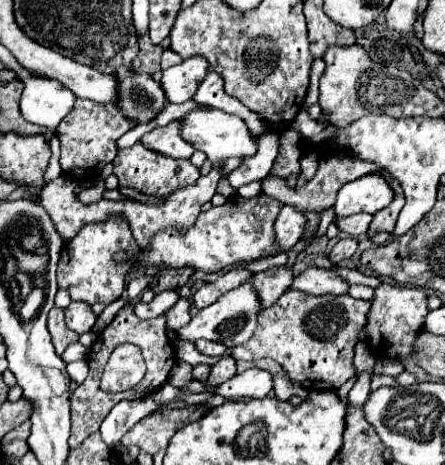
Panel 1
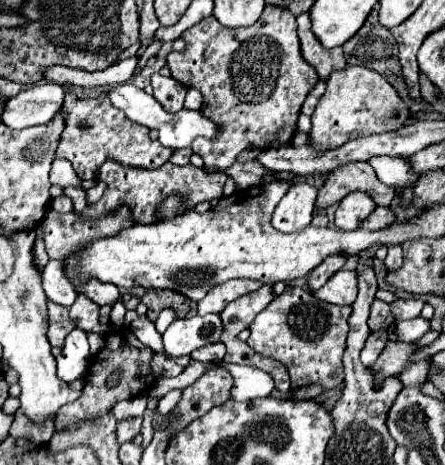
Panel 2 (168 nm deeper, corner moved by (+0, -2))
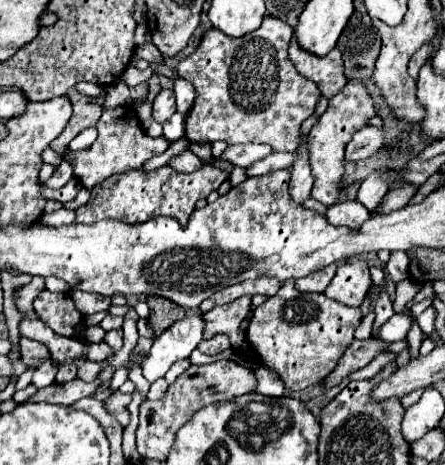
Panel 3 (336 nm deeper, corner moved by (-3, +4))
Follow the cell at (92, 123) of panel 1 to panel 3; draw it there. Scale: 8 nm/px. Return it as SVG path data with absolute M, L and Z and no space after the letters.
M122 105L122 107L108 109L102 113L102 117L98 121L98 137L88 149L66 153L66 157L74 169L74 179L78 179L78 183L84 189L94 189L106 177L112 177L116 173L124 173L130 169L140 169L144 161L148 161L150 157L154 157L158 153L164 153L168 149L168 145L170 143L164 137L158 137L158 139L148 137L140 127L136 111L128 105Z

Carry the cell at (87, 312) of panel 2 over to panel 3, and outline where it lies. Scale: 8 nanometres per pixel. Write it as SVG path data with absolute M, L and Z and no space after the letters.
M72 289L72 291L70 291L70 297L74 299L76 309L78 309L82 315L92 315L92 313L96 313L96 311L108 311L108 307L112 305L110 297L102 297L102 295L94 295L94 293L78 291L78 289Z

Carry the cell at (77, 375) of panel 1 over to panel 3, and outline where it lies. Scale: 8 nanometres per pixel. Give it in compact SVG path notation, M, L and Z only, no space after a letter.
M48 359L48 361L44 361L44 363L34 371L34 375L32 375L32 385L34 385L36 389L42 389L42 387L46 387L46 385L50 385L50 383L54 381L56 373L58 373L58 363L52 361L52 359Z

